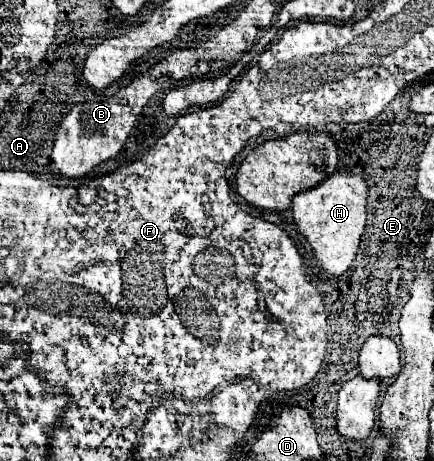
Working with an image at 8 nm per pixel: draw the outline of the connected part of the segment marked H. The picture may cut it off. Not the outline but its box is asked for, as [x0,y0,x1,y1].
[292,171,368,269]

